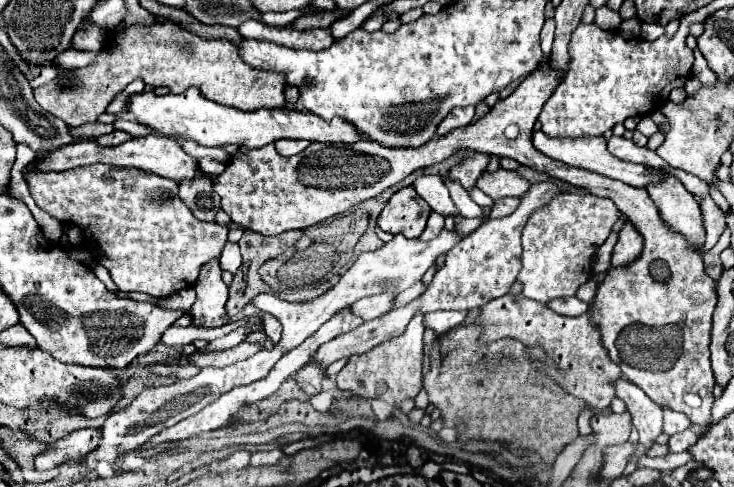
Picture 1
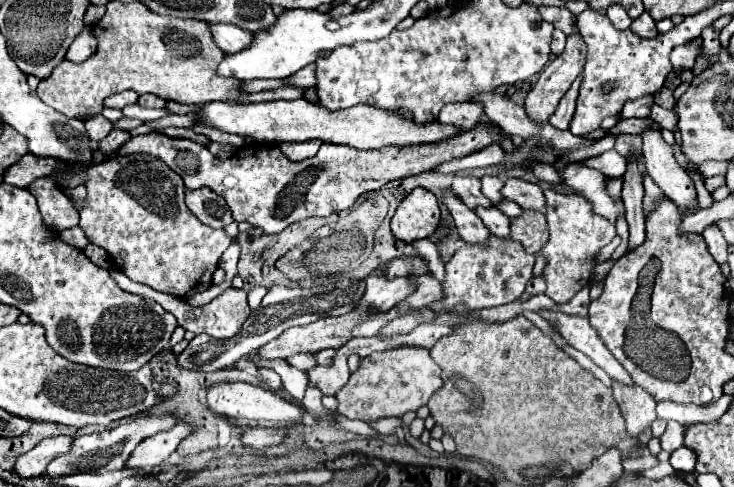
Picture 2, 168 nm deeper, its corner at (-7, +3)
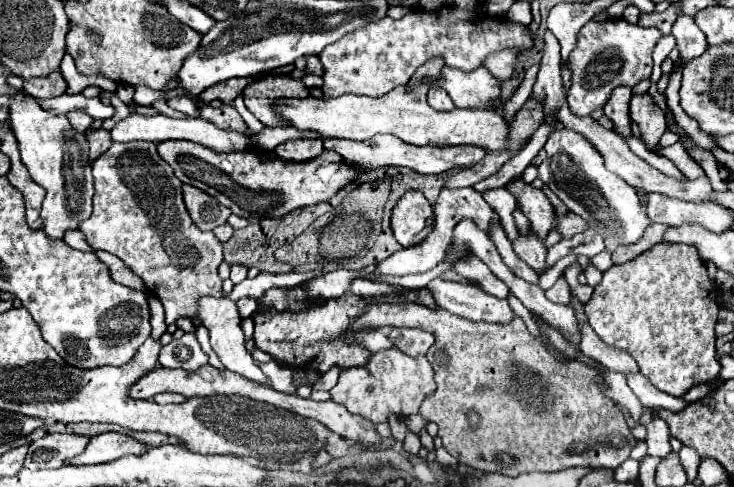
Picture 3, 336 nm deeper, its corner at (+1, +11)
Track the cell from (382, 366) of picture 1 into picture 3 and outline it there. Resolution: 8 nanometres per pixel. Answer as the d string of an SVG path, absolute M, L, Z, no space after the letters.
M384 349L372 353L366 365L350 367L340 373L338 383L330 389L330 395L336 403L344 405L350 413L362 415L372 423L384 423L390 413L406 417L418 413L422 399L436 389L432 365L424 355L410 357L398 349Z

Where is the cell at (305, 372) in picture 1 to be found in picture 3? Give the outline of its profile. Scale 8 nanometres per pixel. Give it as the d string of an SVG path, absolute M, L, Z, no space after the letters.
M392 327L388 339L394 343L396 349L408 355L426 355L430 345L434 343L434 337L418 327Z

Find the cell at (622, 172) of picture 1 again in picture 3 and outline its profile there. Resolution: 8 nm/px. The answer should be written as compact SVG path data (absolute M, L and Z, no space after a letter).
M444 67L442 77L444 77L444 89L452 97L456 107L486 109L490 107L492 101L500 99L502 81L498 81L486 67L468 73Z

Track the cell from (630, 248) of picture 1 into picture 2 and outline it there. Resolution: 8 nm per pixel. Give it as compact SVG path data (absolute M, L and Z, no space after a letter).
M630 151L628 169L624 173L624 189L622 189L622 201L626 207L626 221L630 225L630 247L638 247L646 239L646 219L642 213L642 197L644 197L644 169L638 165L636 151Z

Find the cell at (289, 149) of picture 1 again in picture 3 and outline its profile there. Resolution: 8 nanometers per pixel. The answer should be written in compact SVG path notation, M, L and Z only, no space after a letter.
M318 137L318 139L290 139L280 143L274 151L278 153L278 157L286 161L308 161L320 155L322 149L324 149L324 141Z

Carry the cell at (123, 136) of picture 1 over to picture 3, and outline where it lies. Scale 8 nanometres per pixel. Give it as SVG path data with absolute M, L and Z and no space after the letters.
M94 129L92 133L88 133L88 143L90 143L90 159L100 157L112 145L110 131L106 131L106 129Z

